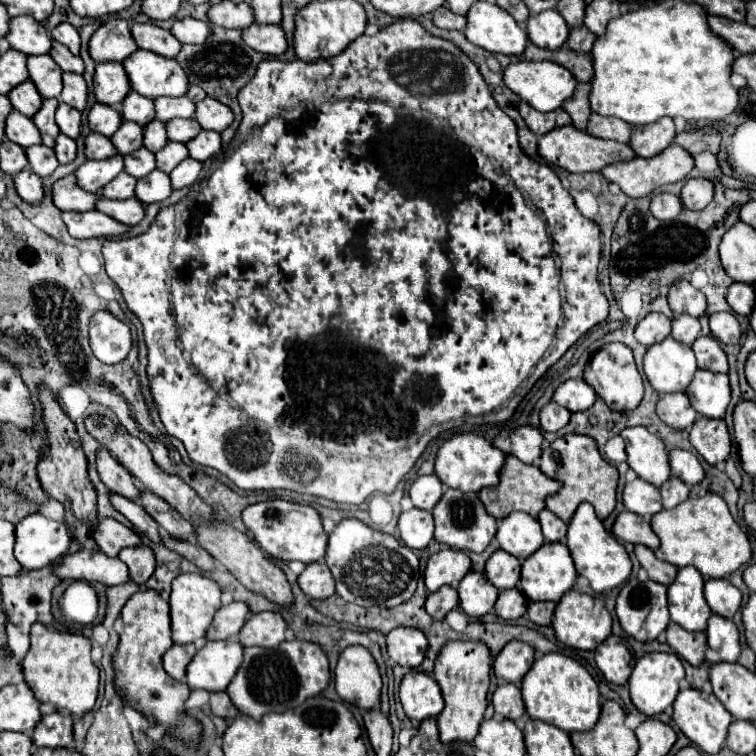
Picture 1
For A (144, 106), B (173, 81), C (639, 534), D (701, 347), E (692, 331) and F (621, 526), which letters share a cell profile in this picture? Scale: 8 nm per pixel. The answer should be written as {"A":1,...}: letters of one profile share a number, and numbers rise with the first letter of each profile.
{"A":1,"B":2,"C":3,"D":4,"E":5,"F":3}

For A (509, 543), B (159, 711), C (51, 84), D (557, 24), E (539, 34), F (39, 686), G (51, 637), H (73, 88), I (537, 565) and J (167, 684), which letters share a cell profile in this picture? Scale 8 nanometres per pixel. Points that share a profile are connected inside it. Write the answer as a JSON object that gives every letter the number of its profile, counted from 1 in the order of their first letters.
{"A":1,"B":2,"C":3,"D":4,"E":4,"F":5,"G":5,"H":6,"I":7,"J":2}

